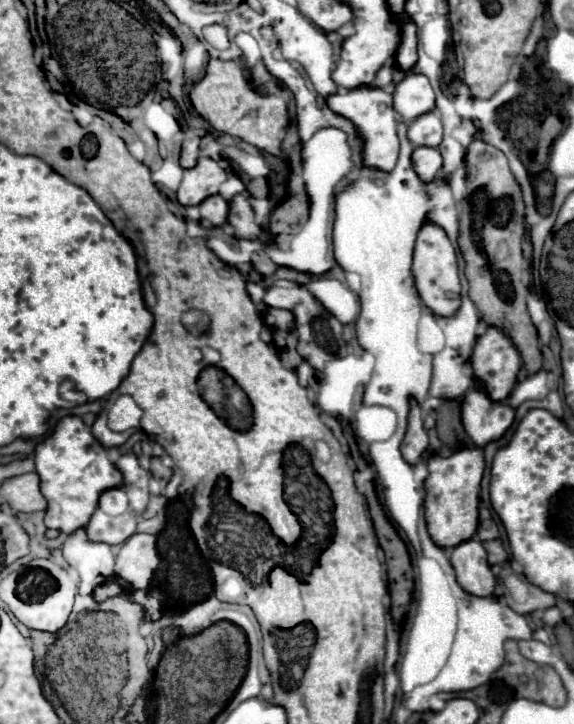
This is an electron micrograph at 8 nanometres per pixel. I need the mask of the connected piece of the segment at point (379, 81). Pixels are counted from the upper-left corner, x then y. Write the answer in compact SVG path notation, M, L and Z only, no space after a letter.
M388 63L388 65L384 65L378 73L376 73L376 79L374 79L374 85L380 85L380 87L386 87L390 81L394 81L394 69L396 69L396 65L394 63Z

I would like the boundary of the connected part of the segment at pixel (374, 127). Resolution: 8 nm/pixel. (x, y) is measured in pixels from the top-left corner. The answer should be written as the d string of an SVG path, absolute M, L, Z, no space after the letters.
M358 85L348 91L338 91L328 95L328 107L356 123L360 135L364 137L362 159L364 165L376 167L380 171L390 171L398 159L398 135L396 135L396 117L392 109L392 95L374 85Z

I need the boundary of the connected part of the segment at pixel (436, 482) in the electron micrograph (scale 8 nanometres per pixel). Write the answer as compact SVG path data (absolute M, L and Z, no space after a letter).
M468 447L452 453L450 457L432 455L428 461L428 477L424 481L424 511L426 525L432 541L438 547L456 547L476 535L478 529L478 495L480 479L484 473L482 449Z

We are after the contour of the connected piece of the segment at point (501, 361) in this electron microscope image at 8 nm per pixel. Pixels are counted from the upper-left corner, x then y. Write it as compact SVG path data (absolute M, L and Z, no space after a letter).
M488 327L488 331L476 341L476 347L474 347L470 361L472 361L472 369L474 369L474 381L478 383L478 387L492 401L496 401L496 403L506 401L516 385L516 373L520 371L520 365L522 365L520 353L512 345L512 341L508 341L508 337L500 329Z

